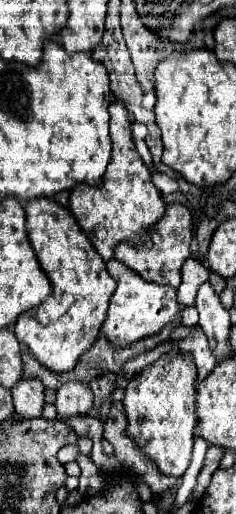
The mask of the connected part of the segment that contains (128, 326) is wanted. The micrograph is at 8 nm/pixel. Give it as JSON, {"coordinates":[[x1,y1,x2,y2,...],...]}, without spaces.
{"coordinates":[[112,259,108,263,110,275,116,279,118,287,110,299,108,319,102,325,102,333,116,347,128,347,144,337,160,333,166,325,174,323,180,317,180,303,176,301,176,289,168,285,154,285,138,277,136,271,126,267,124,263]]}

